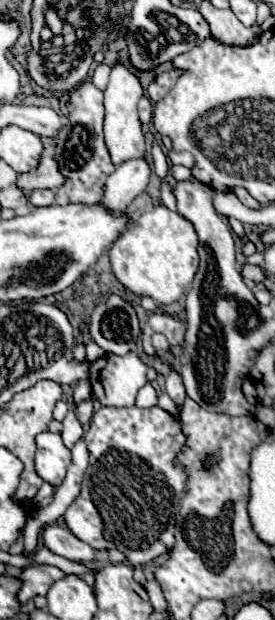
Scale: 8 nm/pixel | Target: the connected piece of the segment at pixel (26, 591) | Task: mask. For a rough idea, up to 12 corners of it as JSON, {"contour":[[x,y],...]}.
{"contour":[[28,565],[18,575],[22,581],[16,599],[26,603],[46,595],[64,571],[52,565]]}

